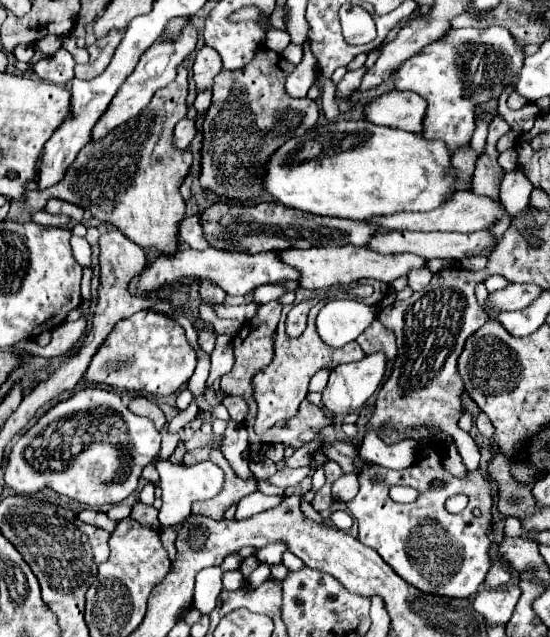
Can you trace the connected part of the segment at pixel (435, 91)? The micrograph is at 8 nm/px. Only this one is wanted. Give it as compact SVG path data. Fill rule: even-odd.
M451 27L441 39L401 63L395 71L395 89L413 91L427 101L423 137L441 139L447 149L455 153L471 143L471 135L475 131L475 107L491 99L499 99L509 87L515 89L523 59L523 47L505 27Z

